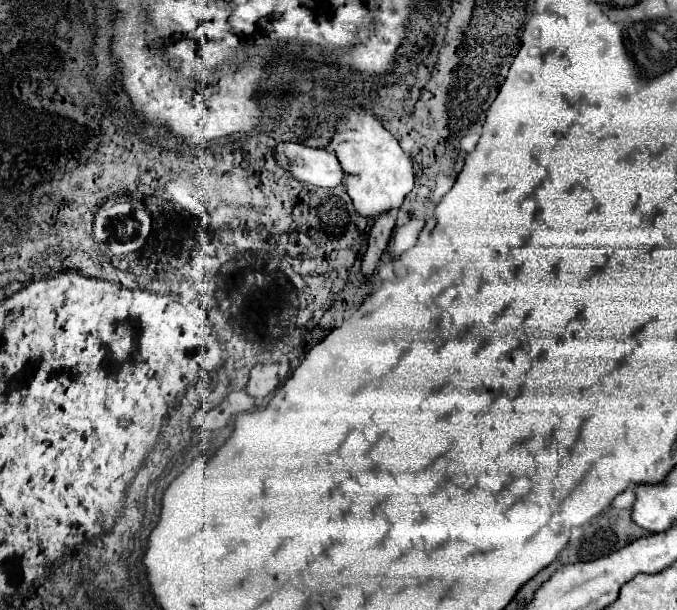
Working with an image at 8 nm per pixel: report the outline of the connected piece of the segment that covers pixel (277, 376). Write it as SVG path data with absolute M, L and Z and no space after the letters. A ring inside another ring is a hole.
M270 363L270 365L256 365L252 369L250 381L246 385L246 393L254 399L264 399L268 393L276 391L280 381L288 375L288 363Z

